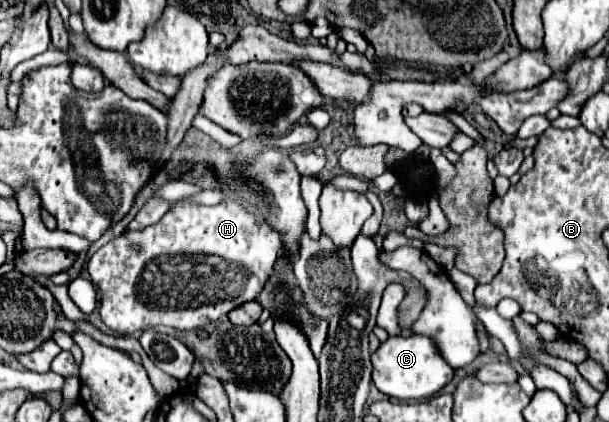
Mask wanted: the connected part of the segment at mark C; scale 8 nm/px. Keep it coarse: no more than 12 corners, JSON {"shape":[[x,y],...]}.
{"shape":[[427,334],[389,336],[373,354],[387,396],[435,396],[453,368]]}

